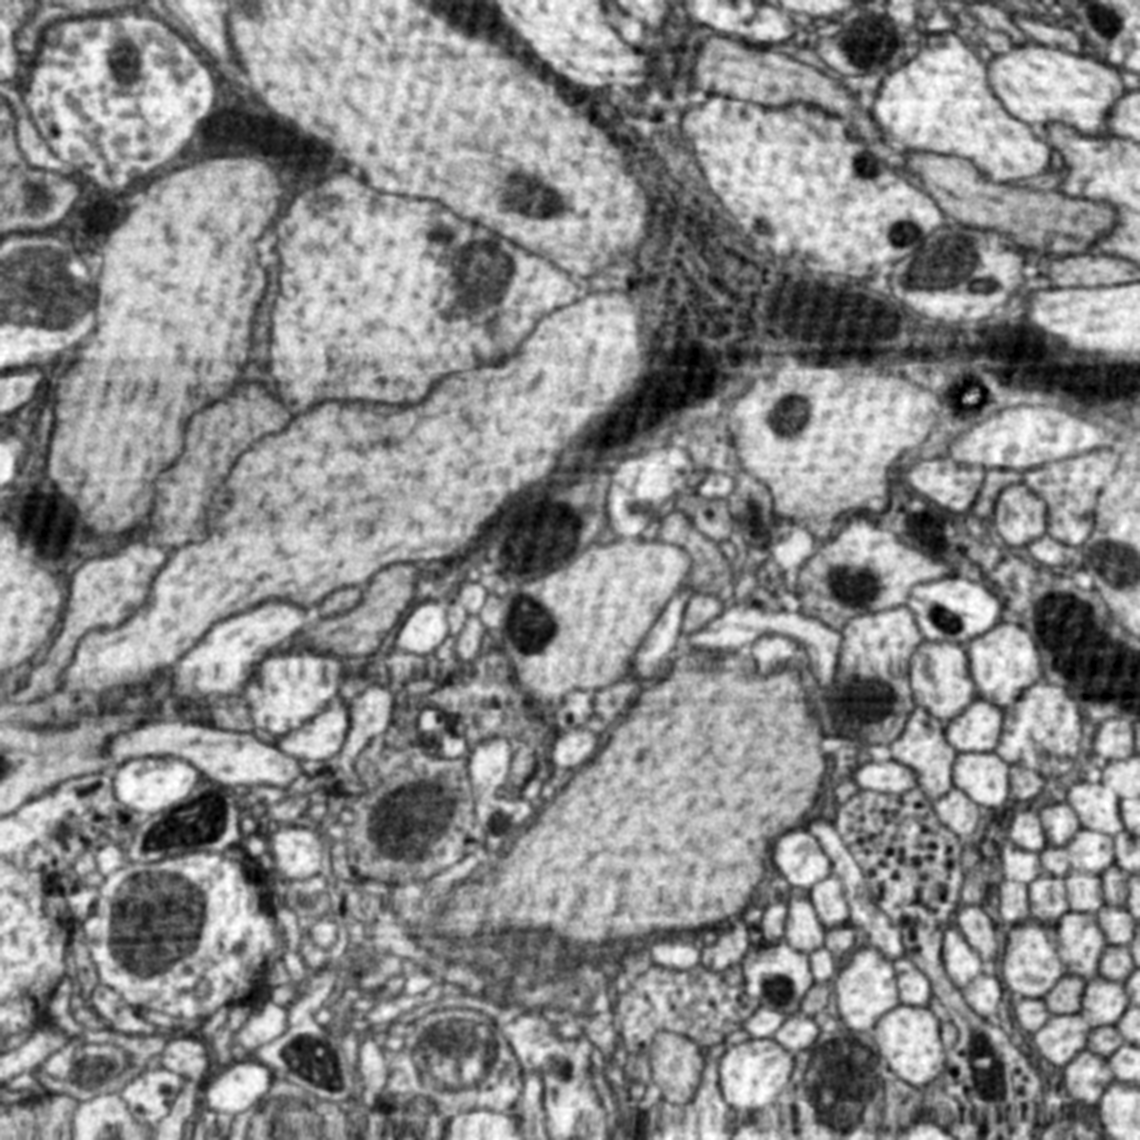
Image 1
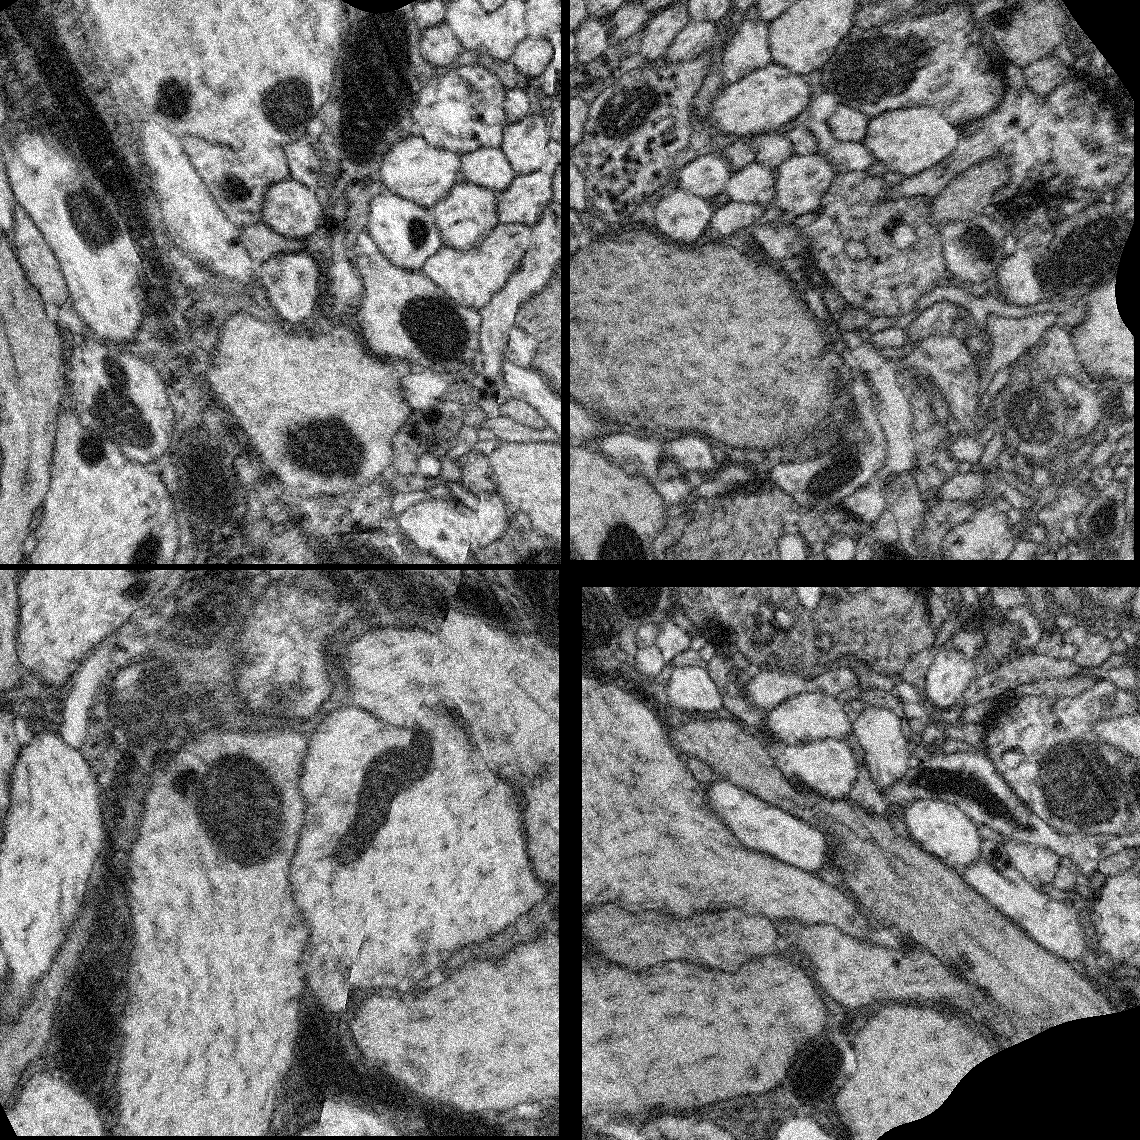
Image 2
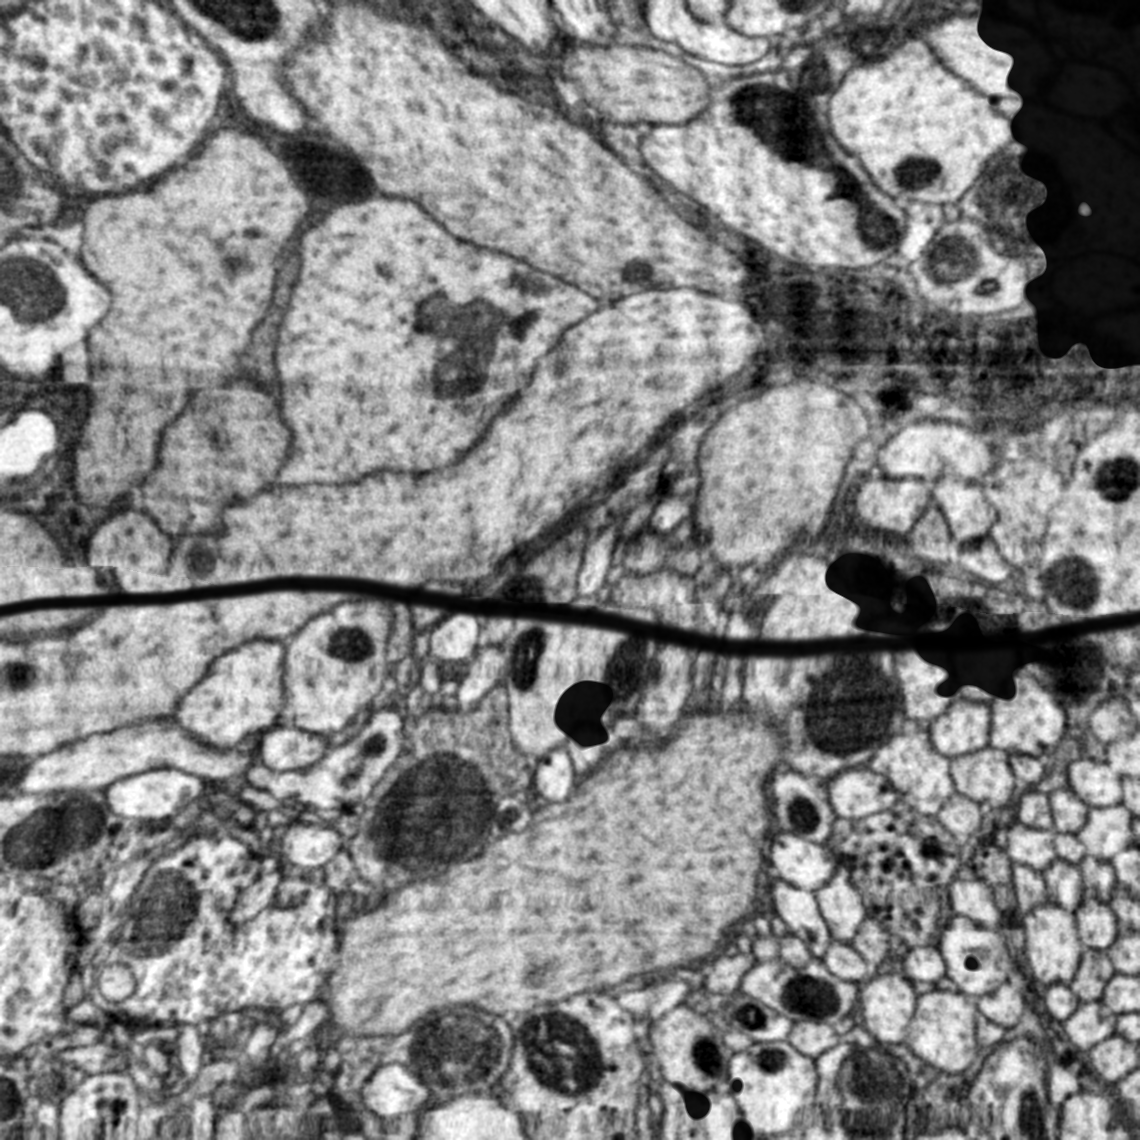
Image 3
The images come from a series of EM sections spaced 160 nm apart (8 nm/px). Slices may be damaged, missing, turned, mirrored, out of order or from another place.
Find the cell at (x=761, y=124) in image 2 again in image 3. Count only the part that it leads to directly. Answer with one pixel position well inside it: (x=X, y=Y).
(x=888, y=1002)

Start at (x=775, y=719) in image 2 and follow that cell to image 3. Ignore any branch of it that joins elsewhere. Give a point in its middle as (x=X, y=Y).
(x=285, y=748)

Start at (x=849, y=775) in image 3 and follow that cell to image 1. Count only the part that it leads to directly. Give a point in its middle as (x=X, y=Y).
(x=895, y=777)

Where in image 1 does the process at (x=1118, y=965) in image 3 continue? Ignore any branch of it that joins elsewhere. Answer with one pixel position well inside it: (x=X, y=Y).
(x=1117, y=963)

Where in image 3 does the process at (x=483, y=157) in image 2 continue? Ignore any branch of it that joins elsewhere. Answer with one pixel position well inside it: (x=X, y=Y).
(x=965, y=729)

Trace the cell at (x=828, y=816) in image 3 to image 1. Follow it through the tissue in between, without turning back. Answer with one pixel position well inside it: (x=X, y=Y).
(x=865, y=915)

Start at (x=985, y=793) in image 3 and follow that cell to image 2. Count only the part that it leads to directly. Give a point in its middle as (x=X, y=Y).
(x=525, y=141)

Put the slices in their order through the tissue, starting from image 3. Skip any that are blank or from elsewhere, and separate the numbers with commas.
3, 1, 2

